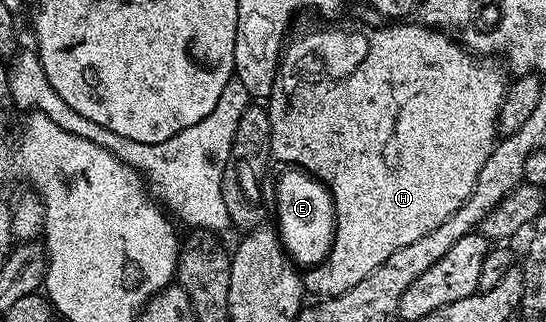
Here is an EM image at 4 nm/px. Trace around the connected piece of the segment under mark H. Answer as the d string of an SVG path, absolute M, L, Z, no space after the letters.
M421 23L382 24L386 25L380 26L379 29L373 29L370 25L358 25L355 29L318 29L315 33L306 33L303 37L296 38L294 42L291 40L281 54L278 77L274 80L268 98L273 160L283 161L283 166L301 169L325 182L334 200L337 221L330 254L318 265L307 268L304 273L305 292L315 293L315 298L318 299L339 297L344 291L356 287L360 279L372 275L372 271L376 271L376 267L380 267L384 259L388 259L388 255L400 251L400 247L408 247L408 243L416 243L416 239L424 239L428 231L436 231L436 227L440 227L440 223L451 217L472 195L478 182L480 167L488 163L488 155L492 155L496 138L499 136L498 112L508 88L508 77L505 72L502 74L500 70L493 69L489 60L471 53L449 32L432 29Z

